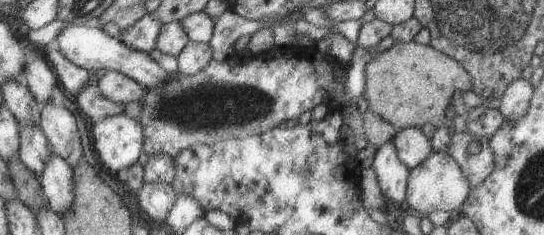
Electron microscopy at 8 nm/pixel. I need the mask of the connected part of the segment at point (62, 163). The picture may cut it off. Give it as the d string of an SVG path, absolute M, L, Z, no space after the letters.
M50 151L44 169L37 178L48 206L58 217L62 217L74 198L73 169L62 157Z

